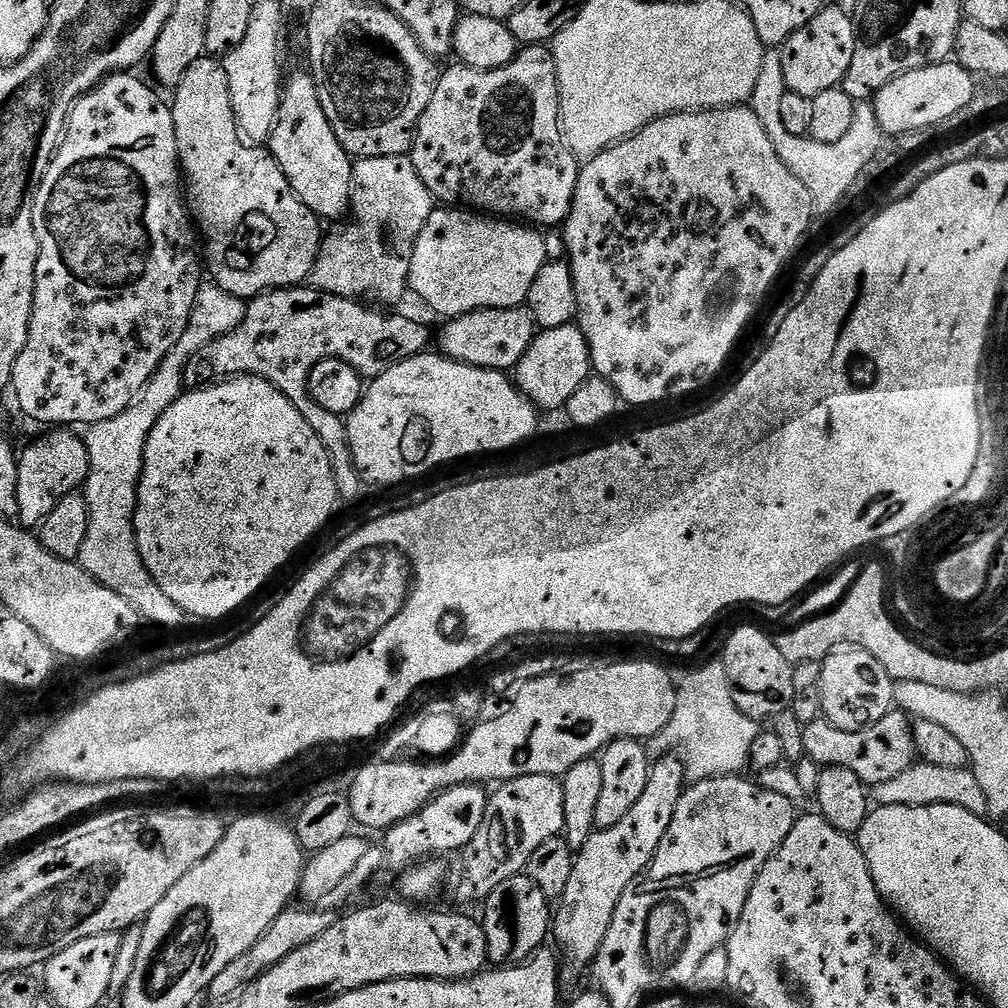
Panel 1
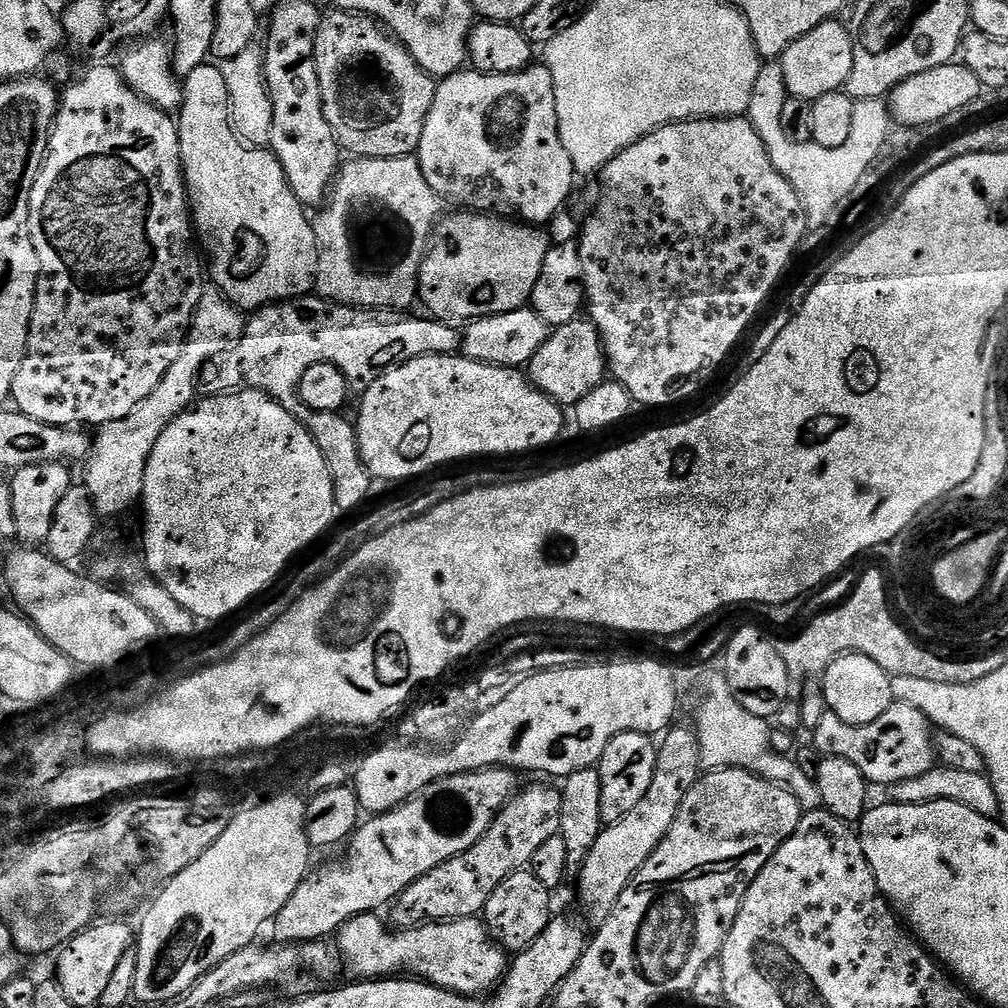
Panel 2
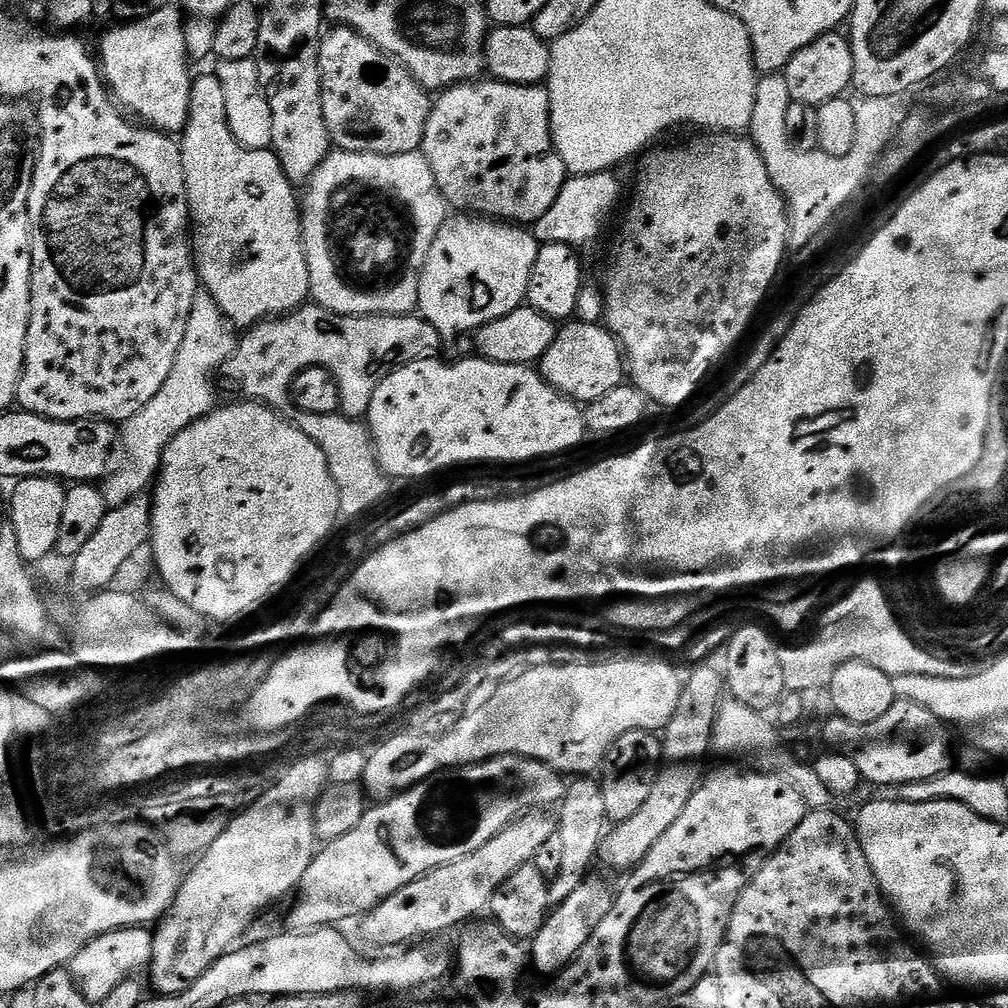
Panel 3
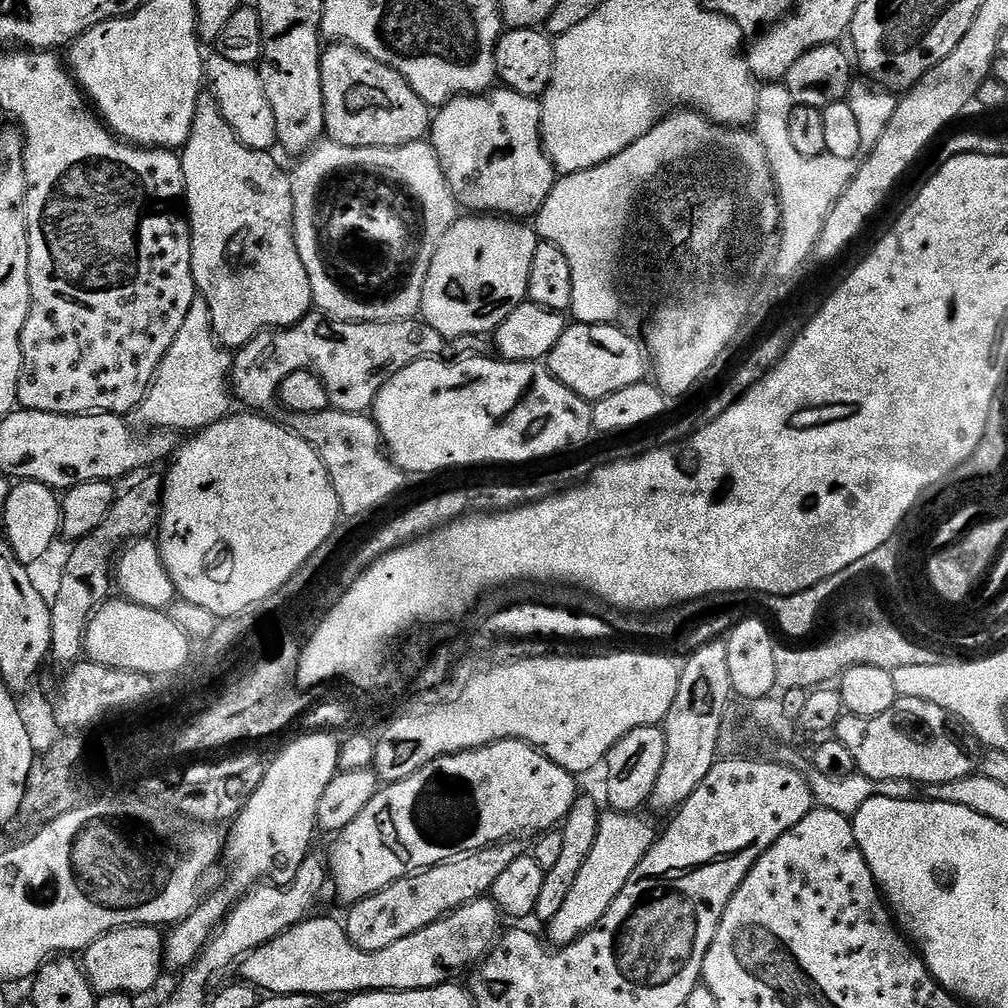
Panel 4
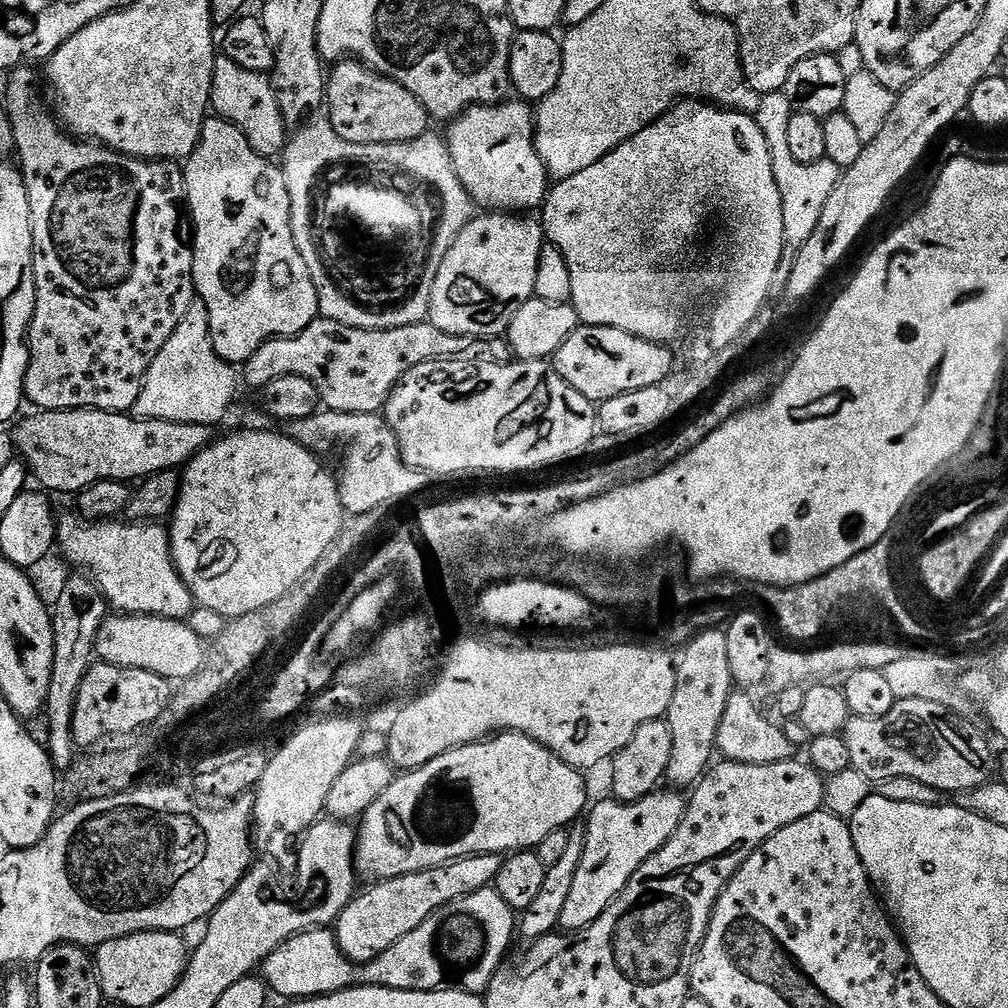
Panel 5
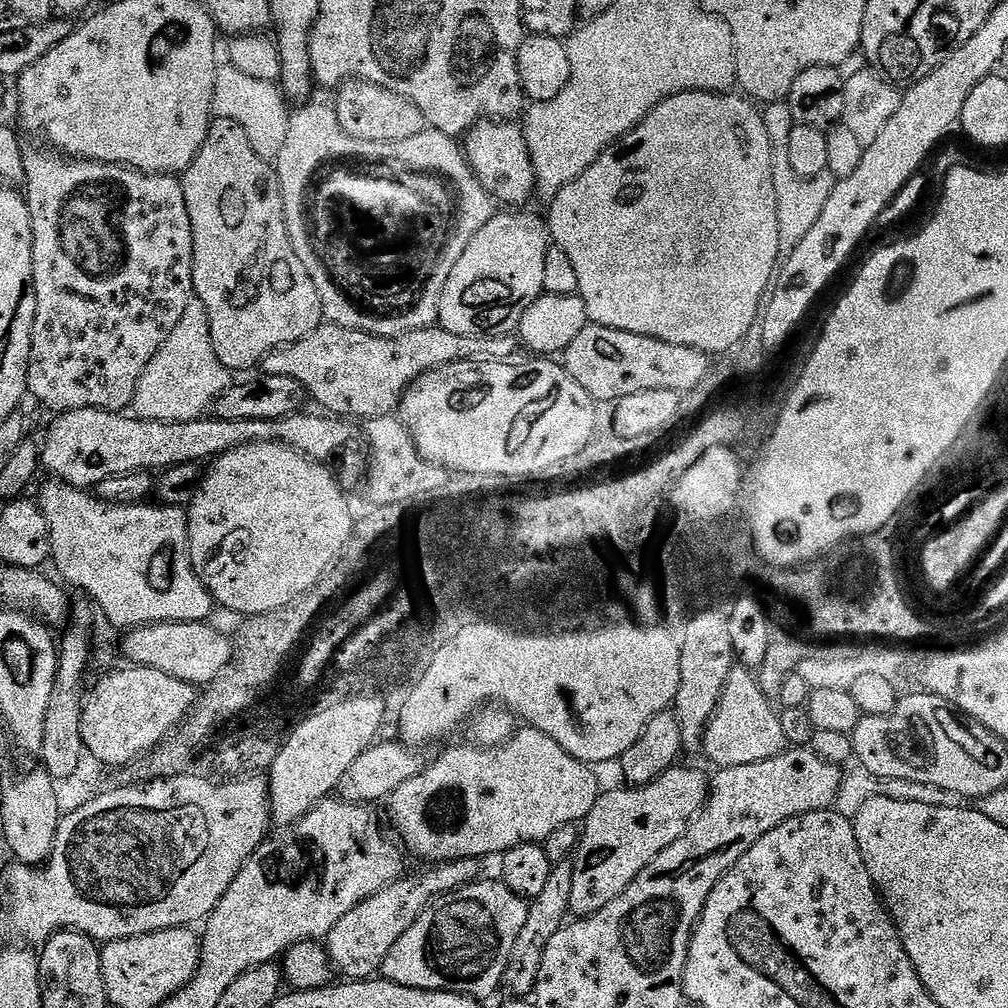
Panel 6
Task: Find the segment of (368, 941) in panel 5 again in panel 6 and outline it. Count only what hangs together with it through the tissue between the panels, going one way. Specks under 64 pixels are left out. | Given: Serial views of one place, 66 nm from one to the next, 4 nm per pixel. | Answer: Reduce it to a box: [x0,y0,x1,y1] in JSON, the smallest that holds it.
[326,860,478,982]

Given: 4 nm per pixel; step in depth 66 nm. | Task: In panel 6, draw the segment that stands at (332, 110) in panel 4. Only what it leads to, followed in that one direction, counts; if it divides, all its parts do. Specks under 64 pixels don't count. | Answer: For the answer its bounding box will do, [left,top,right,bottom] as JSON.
[334,80,426,142]

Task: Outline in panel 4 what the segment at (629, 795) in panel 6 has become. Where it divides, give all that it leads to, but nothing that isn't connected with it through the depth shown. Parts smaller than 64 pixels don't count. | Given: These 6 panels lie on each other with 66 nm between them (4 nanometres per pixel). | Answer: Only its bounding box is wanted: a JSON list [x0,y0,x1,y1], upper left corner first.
[547,811,658,946]

